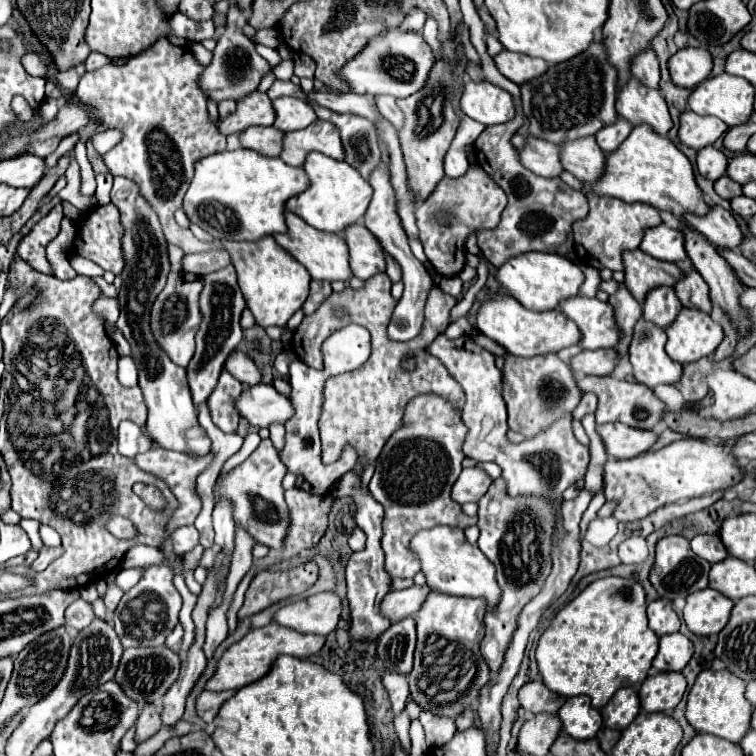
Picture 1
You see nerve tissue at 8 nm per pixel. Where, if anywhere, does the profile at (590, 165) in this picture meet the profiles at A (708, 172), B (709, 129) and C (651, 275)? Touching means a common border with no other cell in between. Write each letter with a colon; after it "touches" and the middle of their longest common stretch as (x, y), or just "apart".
A: apart
B: apart
C: apart

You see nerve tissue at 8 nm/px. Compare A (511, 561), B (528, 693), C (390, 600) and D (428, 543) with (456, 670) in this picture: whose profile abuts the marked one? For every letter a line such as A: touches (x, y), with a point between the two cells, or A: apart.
A: touches (480, 643)
B: apart
C: touches (421, 604)
D: touches (462, 595)

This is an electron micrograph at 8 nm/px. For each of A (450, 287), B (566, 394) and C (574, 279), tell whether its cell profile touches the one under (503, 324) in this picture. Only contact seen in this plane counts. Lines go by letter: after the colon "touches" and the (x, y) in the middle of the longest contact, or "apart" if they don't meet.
A: apart
B: touches (531, 356)
C: touches (523, 305)

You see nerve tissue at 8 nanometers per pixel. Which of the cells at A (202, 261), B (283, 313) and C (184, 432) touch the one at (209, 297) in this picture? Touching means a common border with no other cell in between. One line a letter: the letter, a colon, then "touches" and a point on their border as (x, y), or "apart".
A: touches (216, 271)
B: touches (239, 286)
C: touches (189, 390)

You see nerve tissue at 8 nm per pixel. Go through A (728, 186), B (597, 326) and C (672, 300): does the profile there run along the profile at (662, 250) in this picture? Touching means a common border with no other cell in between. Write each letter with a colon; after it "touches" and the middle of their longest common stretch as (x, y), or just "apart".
A: apart
B: apart
C: apart

